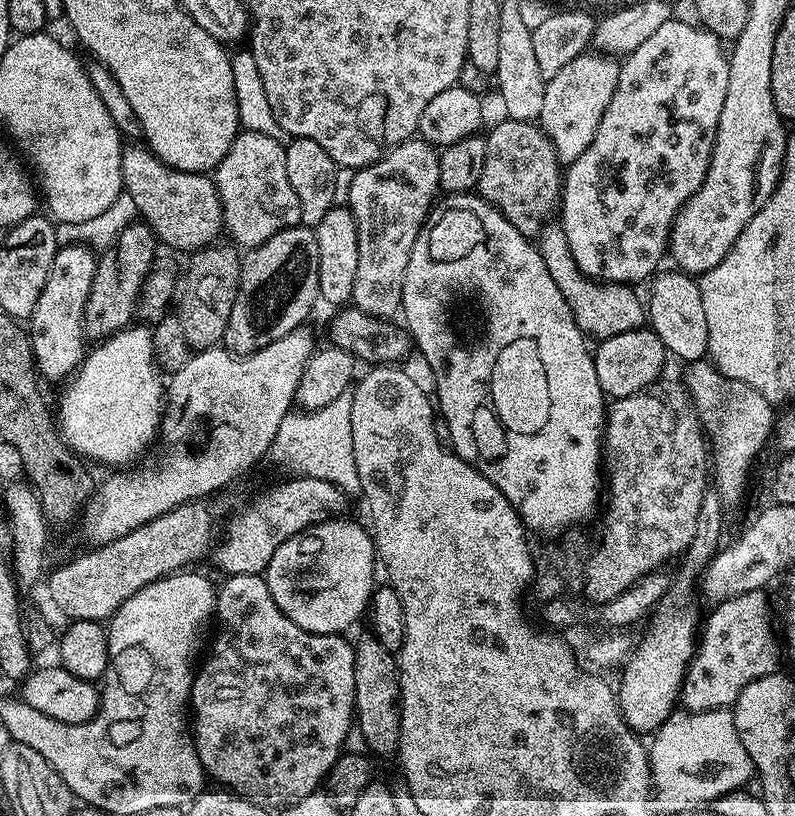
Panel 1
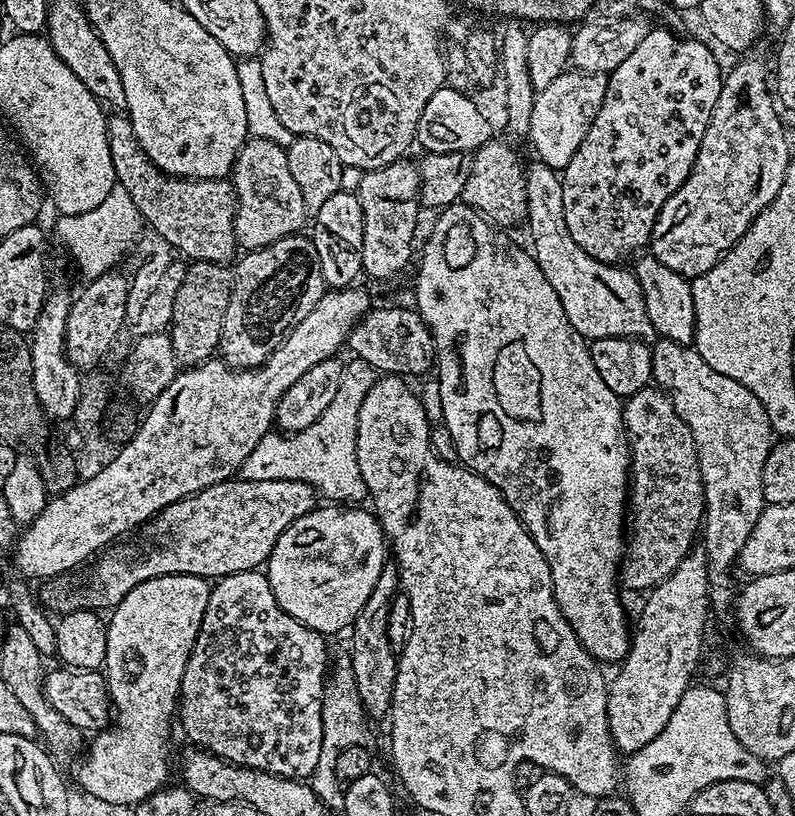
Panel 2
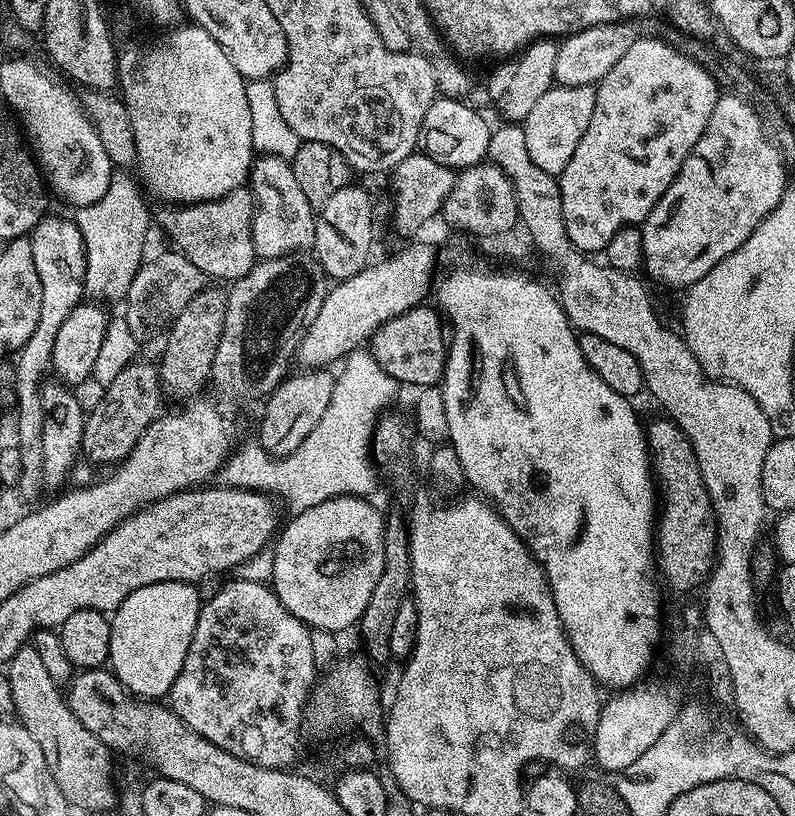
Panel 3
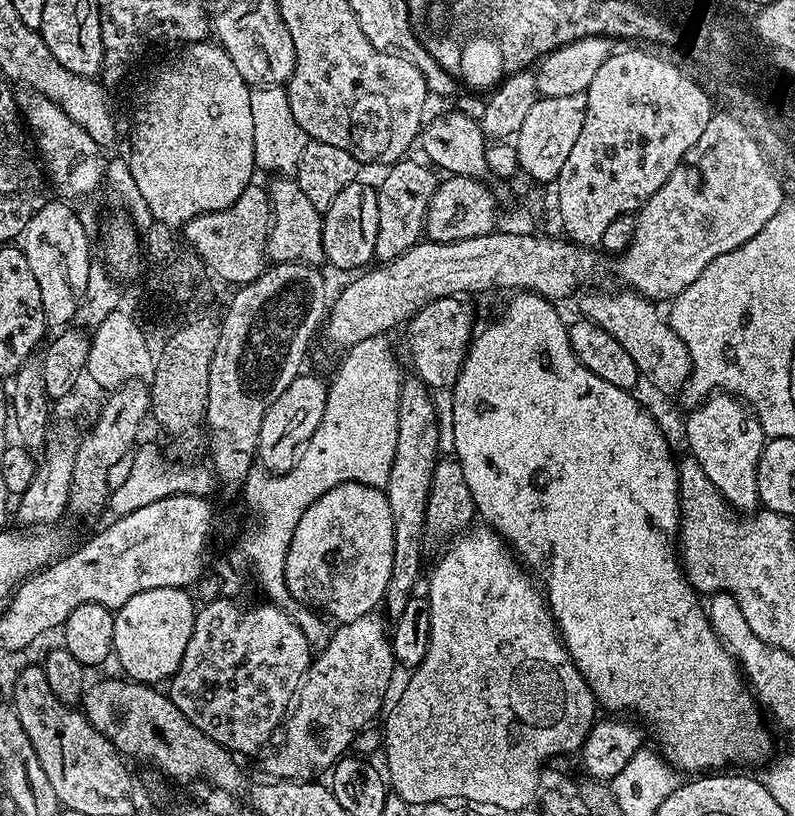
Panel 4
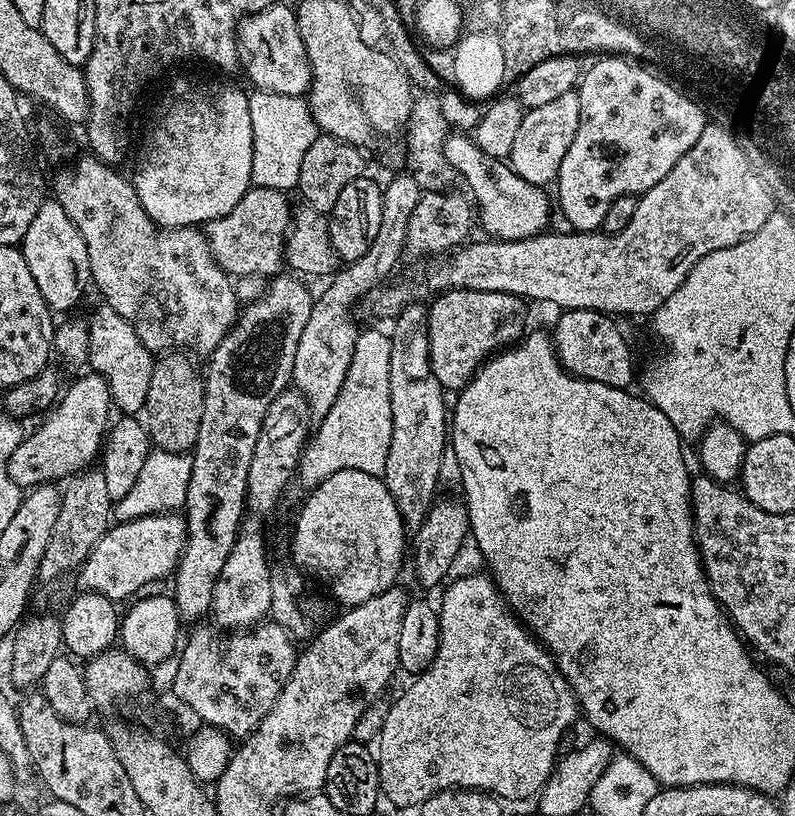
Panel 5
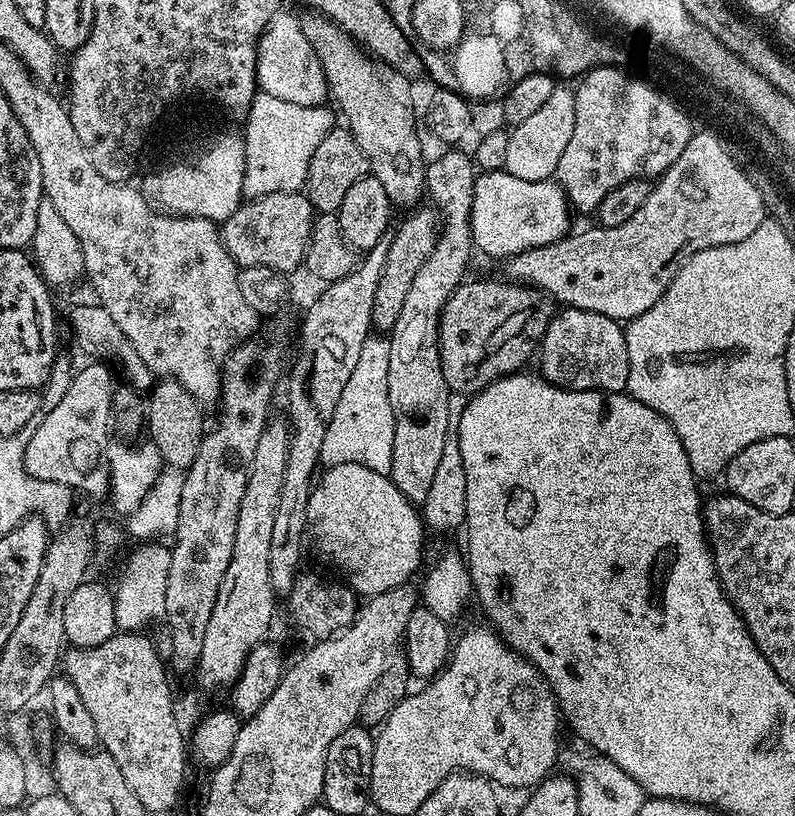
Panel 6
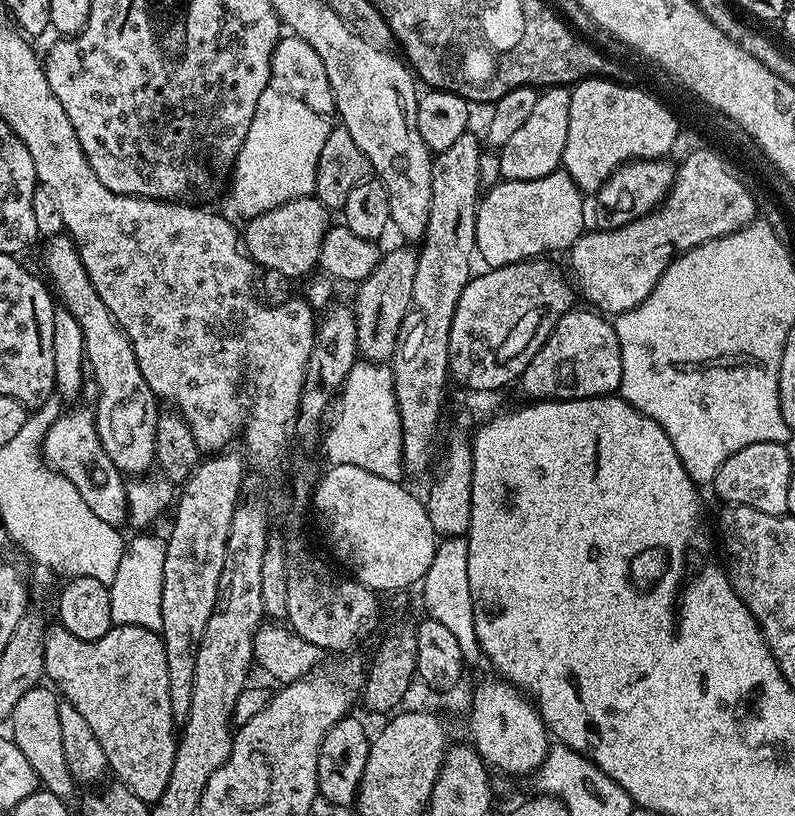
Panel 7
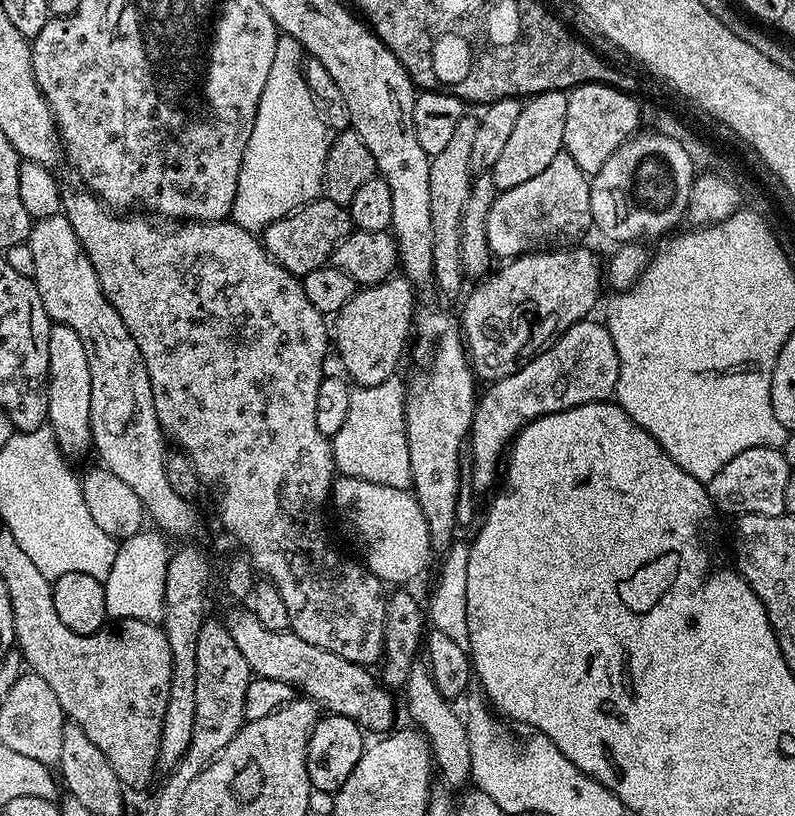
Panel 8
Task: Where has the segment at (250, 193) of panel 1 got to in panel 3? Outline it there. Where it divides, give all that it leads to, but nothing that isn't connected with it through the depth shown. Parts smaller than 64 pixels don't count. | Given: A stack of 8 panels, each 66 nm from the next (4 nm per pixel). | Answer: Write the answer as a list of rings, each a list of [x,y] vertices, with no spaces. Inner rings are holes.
[[[257,155],[252,161],[250,173],[250,191],[252,194],[252,245],[257,257],[261,260],[289,256],[292,252],[303,252],[311,249],[316,229],[316,212],[306,202],[306,194],[298,187],[298,178],[294,178],[291,163],[282,156]]]

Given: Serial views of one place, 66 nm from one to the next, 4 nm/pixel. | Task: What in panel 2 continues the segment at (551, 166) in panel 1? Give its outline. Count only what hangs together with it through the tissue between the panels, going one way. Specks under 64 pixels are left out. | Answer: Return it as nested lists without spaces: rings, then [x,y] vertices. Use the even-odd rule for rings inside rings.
[[[492,138],[487,144],[477,148],[472,156],[472,173],[466,182],[462,200],[469,208],[475,208],[480,215],[485,216],[491,224],[501,230],[513,230],[525,223],[528,218],[528,198],[526,196],[526,178],[524,177],[525,161],[520,161],[520,156],[507,144],[507,139]]]

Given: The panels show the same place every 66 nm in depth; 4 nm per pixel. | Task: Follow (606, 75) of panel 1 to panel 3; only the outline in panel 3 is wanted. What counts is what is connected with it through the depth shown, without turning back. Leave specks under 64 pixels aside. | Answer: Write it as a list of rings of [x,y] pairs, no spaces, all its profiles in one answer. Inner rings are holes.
[[[591,84],[559,85],[546,90],[546,94],[534,102],[534,110],[530,110],[528,117],[522,121],[530,162],[546,170],[546,174],[559,177],[560,172],[566,170],[566,162],[570,162],[578,142],[582,142],[586,126],[590,126],[590,114],[594,114],[595,101],[596,89]]]

